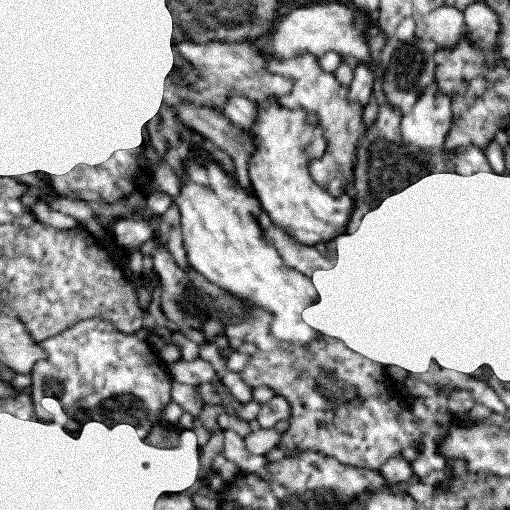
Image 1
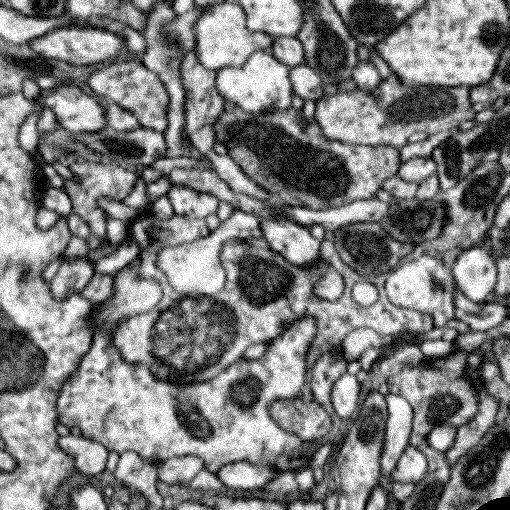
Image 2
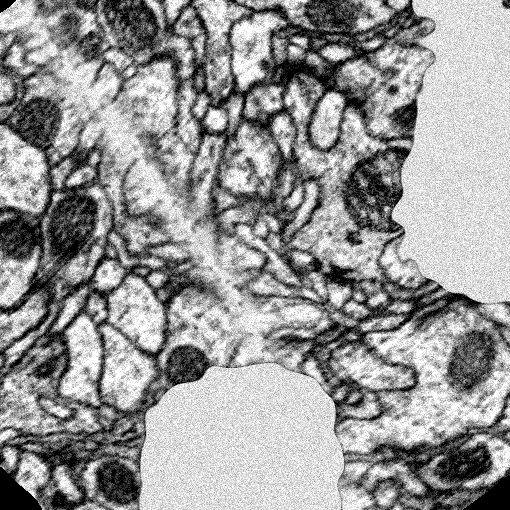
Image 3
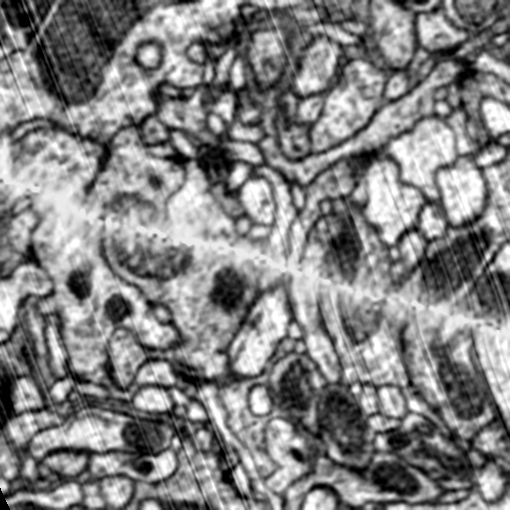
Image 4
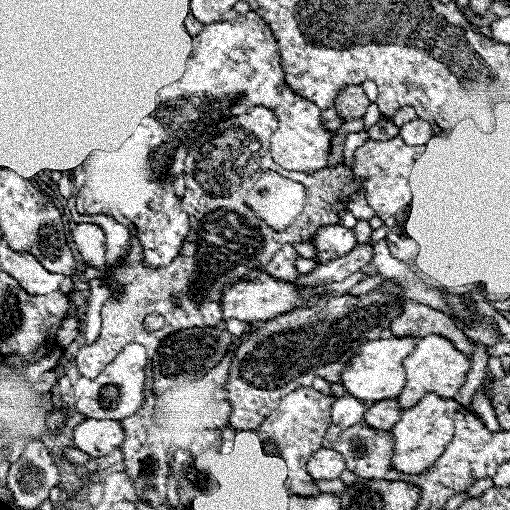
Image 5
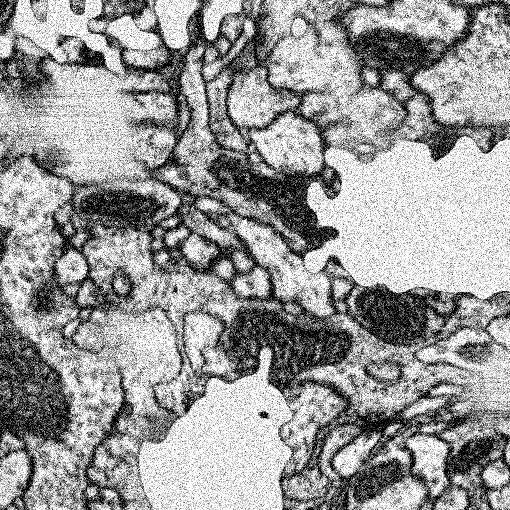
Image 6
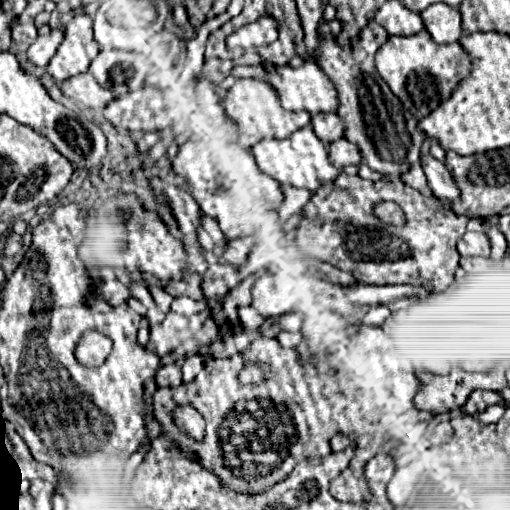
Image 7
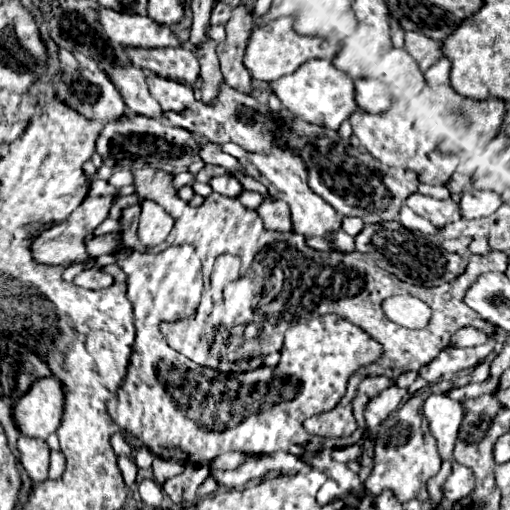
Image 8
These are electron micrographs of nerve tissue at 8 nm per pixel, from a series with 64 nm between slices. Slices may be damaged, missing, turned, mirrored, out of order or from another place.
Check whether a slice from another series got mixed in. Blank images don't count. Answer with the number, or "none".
1

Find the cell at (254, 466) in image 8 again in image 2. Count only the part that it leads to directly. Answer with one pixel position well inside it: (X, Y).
(242, 475)

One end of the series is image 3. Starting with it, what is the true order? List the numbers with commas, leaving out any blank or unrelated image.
3, 7, 4, 2, 5, 6, 8

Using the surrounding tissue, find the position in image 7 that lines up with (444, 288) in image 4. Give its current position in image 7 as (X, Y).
(401, 136)

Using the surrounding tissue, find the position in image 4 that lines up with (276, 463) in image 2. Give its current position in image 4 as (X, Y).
(75, 355)

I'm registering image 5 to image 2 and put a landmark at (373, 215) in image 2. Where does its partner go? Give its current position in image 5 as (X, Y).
(204, 380)

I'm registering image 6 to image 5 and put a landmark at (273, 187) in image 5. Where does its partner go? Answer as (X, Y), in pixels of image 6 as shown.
(198, 347)

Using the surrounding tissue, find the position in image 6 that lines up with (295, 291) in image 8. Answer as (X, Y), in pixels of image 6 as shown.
(278, 356)

